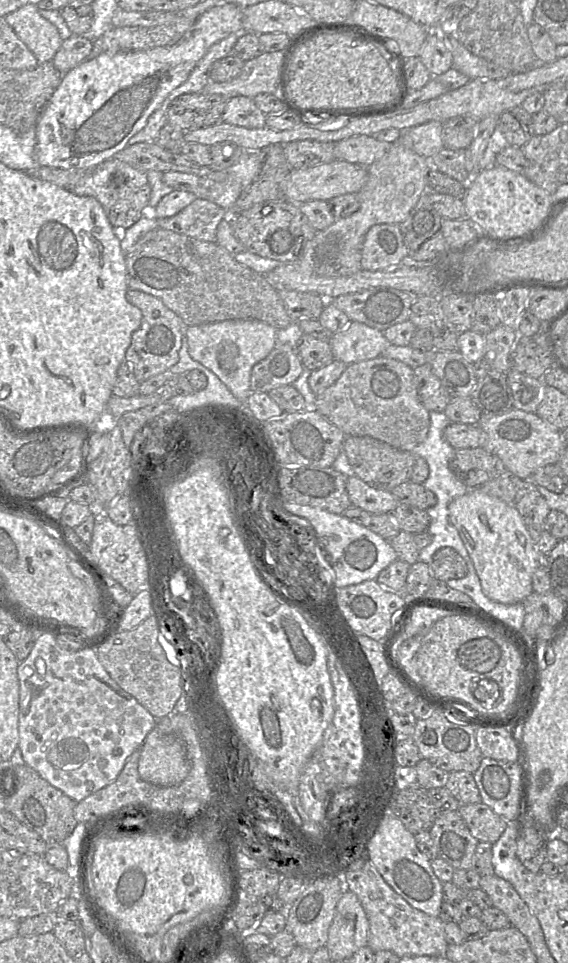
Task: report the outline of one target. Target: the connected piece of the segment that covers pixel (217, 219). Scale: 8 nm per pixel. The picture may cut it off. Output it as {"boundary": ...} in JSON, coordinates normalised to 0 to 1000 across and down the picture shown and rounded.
{"boundary":[[[343,207],[310,223],[278,226],[280,237],[329,244],[361,250],[380,250],[380,239],[386,232],[401,223],[401,219],[363,207]]]}

